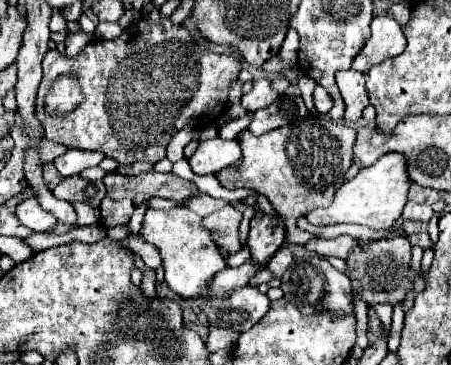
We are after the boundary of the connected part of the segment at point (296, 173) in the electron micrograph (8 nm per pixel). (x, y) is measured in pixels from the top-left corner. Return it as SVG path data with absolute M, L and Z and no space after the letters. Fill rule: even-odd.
M307 115L307 119L301 121L301 127L285 125L261 137L255 137L247 129L239 137L243 149L241 165L225 167L215 177L227 189L247 187L265 195L273 209L287 221L287 241L305 245L311 239L311 233L299 231L297 219L305 217L315 207L331 205L335 191L345 183L345 173L351 167L355 137L355 129L335 123L327 115Z

